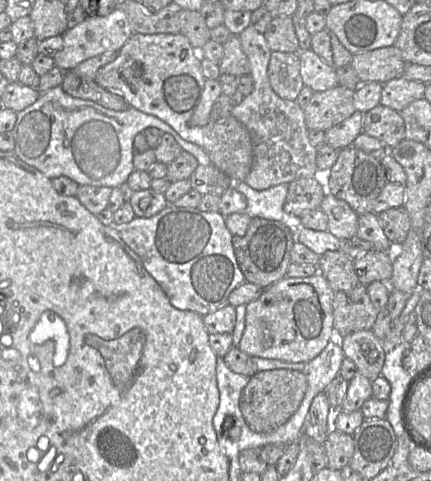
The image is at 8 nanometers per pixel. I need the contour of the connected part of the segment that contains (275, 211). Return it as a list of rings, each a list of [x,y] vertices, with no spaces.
[[[244,181],[233,182],[236,190],[247,199],[245,212],[252,218],[266,218],[282,223],[293,223],[291,216],[285,212],[284,203],[288,192],[288,184],[278,184],[264,190],[256,190]]]

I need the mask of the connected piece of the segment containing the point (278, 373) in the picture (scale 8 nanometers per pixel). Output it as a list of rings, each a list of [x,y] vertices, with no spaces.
[[[275,369],[256,372],[241,393],[241,413],[252,431],[262,434],[271,432],[286,423],[297,411],[306,389],[306,375],[302,371]]]

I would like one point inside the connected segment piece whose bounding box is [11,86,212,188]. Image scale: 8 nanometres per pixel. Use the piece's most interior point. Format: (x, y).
(60, 135)

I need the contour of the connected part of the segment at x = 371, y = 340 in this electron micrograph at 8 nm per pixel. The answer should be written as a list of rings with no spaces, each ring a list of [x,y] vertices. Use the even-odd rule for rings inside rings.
[[[360,330],[337,338],[344,356],[356,365],[358,373],[371,381],[381,374],[385,344],[372,330]]]

